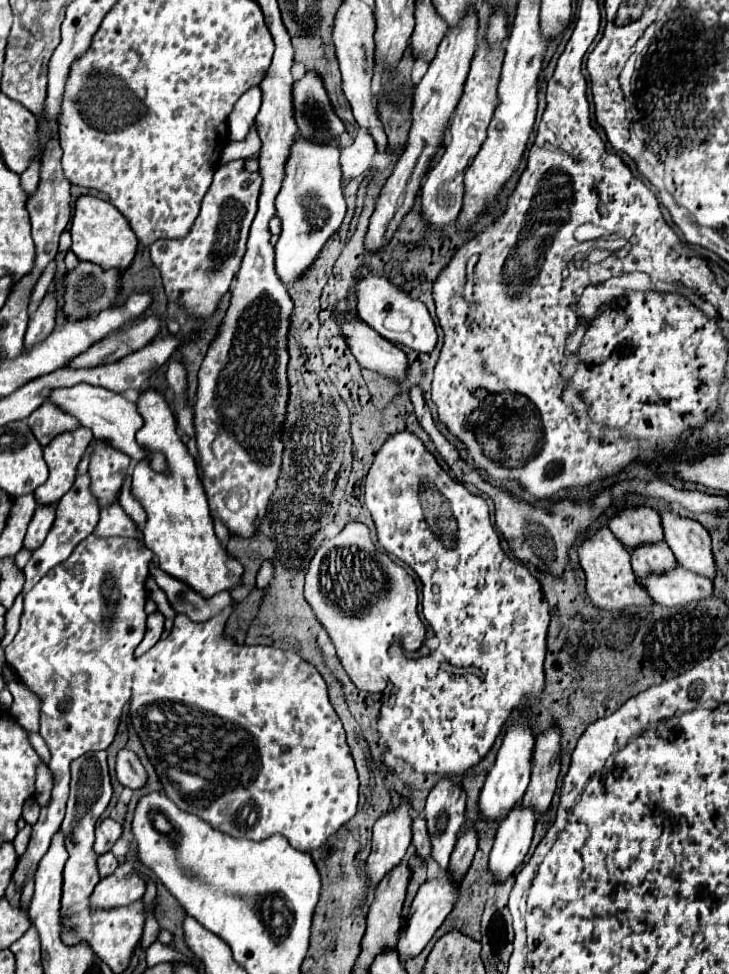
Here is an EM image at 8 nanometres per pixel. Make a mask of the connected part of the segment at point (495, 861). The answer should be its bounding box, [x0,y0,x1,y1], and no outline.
[490,804,534,882]

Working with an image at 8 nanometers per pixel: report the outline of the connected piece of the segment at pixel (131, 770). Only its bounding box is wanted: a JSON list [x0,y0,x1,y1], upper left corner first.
[116,748,146,790]

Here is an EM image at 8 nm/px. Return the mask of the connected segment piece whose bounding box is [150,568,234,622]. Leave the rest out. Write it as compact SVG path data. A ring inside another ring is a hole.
M152 568L150 574L156 578L158 586L166 592L172 608L178 614L186 614L192 622L206 622L206 620L214 618L218 612L222 612L224 608L234 606L234 600L230 596L230 592L226 592L226 590L214 594L212 598L204 598L196 590L184 586L182 580L172 578L170 574L166 574L160 568Z

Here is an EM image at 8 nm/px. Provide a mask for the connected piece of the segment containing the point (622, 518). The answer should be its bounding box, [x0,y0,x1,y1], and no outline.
[610,506,664,550]

